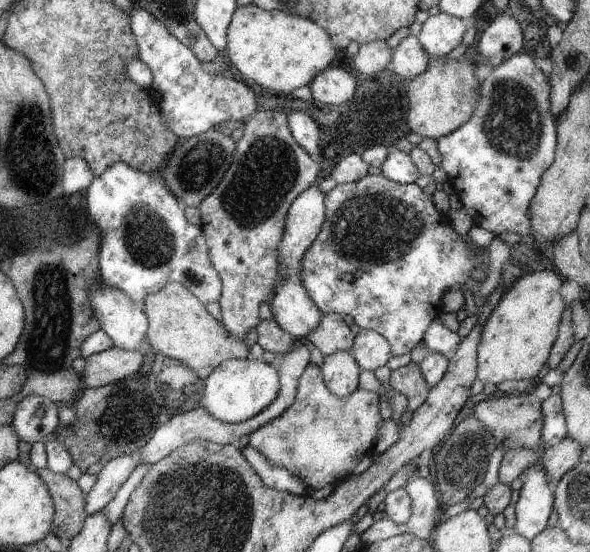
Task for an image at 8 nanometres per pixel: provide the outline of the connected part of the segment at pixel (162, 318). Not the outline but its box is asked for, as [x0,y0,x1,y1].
[143,282,247,380]

